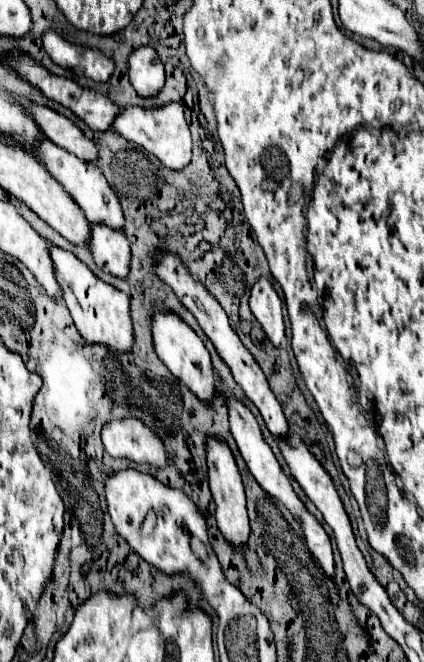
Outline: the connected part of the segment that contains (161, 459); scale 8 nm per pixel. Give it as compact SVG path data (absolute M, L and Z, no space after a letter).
M119 418L101 430L105 450L113 458L147 464L151 468L171 468L173 460L161 436L155 436L139 418Z

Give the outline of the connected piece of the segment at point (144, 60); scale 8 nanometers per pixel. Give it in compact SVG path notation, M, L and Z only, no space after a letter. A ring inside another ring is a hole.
M141 46L129 56L129 80L141 96L155 96L163 82L165 70L157 52L149 46Z

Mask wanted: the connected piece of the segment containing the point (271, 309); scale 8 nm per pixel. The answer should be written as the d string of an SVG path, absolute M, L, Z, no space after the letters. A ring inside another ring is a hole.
M261 276L251 290L251 300L249 300L251 312L263 326L267 338L279 346L283 340L283 314L281 314L281 298L273 284Z

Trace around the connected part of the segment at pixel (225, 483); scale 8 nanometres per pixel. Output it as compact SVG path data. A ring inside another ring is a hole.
M209 436L205 458L207 458L207 468L209 468L209 486L211 486L211 494L215 502L215 516L217 516L219 530L235 548L241 548L247 542L251 530L249 530L249 518L247 518L247 508L245 508L245 488L241 482L235 456L229 444L225 444L225 440L219 440L219 436Z

